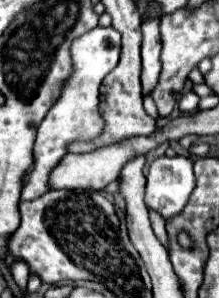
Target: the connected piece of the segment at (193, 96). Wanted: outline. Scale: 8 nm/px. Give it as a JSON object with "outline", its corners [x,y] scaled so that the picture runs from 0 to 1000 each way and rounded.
{"outline":[[[886,305],[849,309],[817,336],[817,362],[831,376],[872,376],[904,366],[909,339],[913,326]]]}

